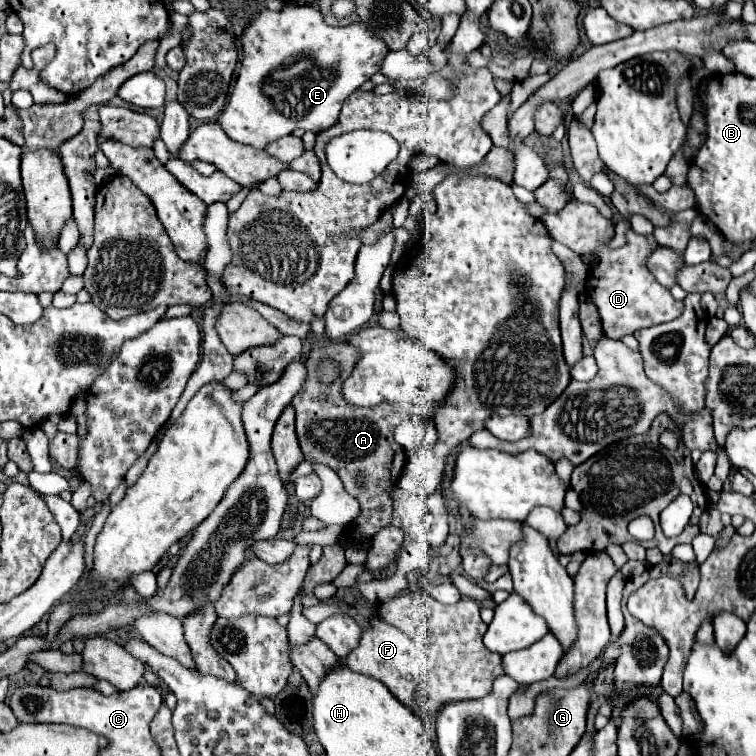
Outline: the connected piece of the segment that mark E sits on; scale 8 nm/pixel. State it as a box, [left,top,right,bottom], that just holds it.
[218,4,388,150]

